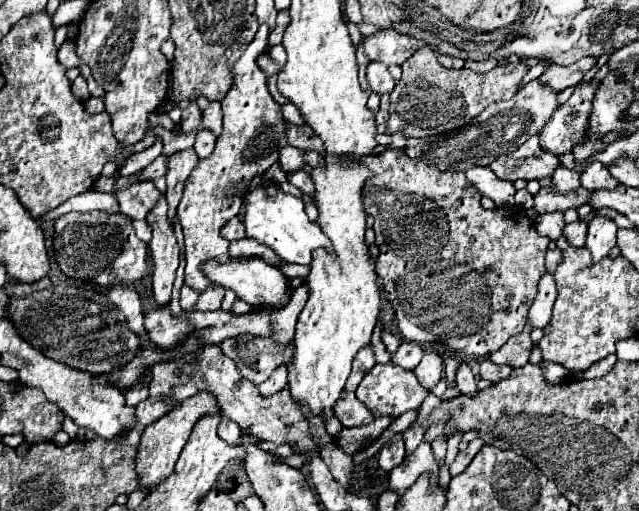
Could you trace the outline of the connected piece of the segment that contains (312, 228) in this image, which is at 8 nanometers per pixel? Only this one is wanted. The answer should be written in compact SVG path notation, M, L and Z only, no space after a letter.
M262 181L240 191L240 197L246 207L246 213L244 213L246 237L272 247L286 263L310 265L312 249L330 247L330 239L322 233L322 229L316 223L308 219L300 197L288 195L278 185L262 183Z

